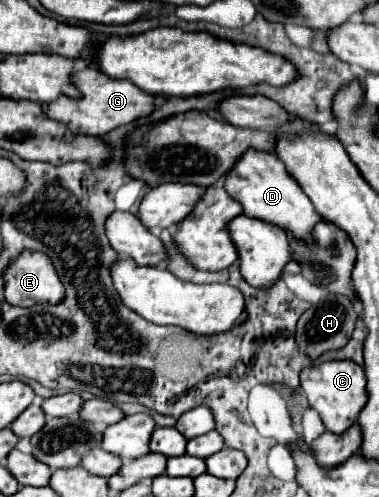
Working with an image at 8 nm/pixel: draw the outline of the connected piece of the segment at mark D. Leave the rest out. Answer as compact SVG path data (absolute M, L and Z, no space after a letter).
M244 151L244 155L236 159L236 167L224 175L224 189L242 205L246 215L266 219L286 231L292 231L292 235L300 239L310 239L312 225L322 219L298 183L286 173L284 163L274 153L268 155L268 151Z

